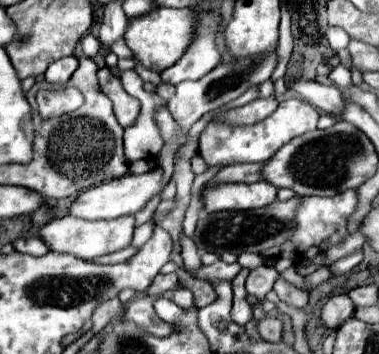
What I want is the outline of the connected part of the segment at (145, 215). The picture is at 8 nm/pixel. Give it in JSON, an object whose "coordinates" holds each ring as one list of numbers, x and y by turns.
{"coordinates":[[161,193,155,195,145,206,144,209,135,214,137,225,141,225,151,220,153,213,161,201]]}

